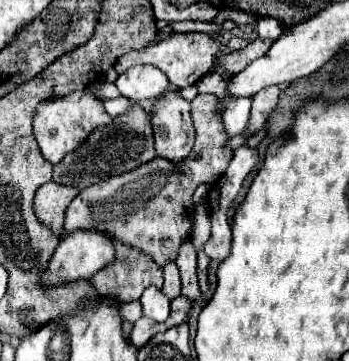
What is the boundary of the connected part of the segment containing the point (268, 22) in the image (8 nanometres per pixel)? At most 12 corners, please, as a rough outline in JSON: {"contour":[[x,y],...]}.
{"contour":[[273,17],[257,21],[261,39],[277,39],[281,25]]}

